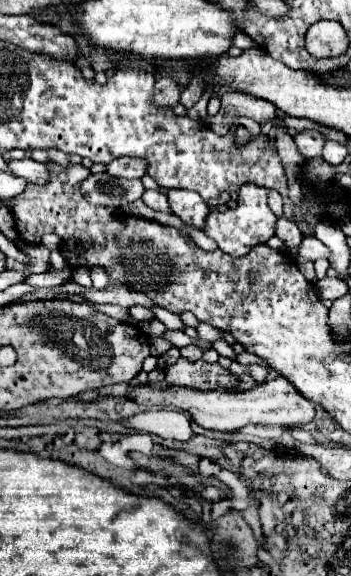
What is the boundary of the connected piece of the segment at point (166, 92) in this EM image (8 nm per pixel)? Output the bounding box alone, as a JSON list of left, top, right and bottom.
[155,75,179,107]

